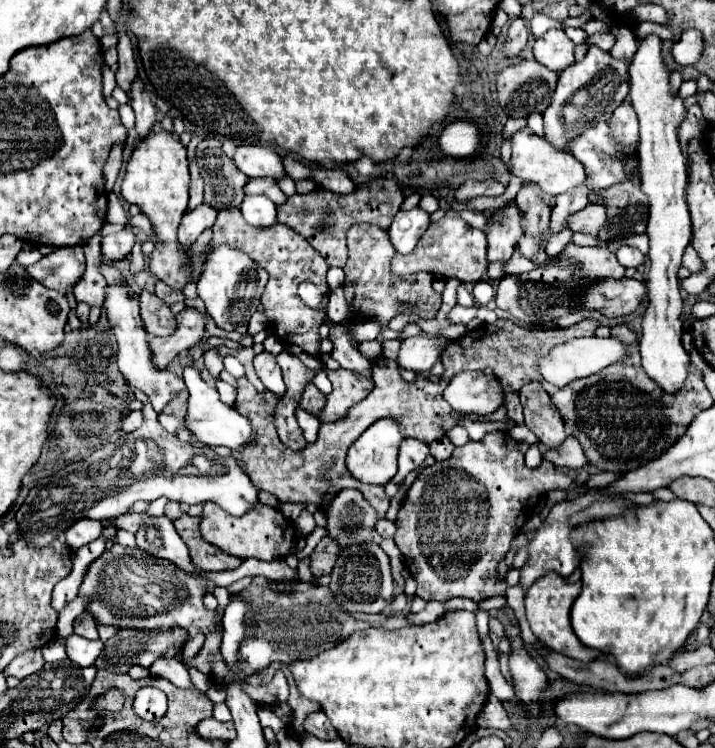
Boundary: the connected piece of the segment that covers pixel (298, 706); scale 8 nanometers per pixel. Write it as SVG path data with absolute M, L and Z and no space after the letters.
M286 669L286 677L288 677L288 683L290 683L290 699L288 699L288 703L294 709L292 729L300 729L302 727L302 721L306 719L306 715L308 713L314 713L314 711L320 711L320 705L316 701L304 699L300 695L300 691L298 691L298 687L296 687L296 683L294 683L294 679L292 679L292 675L290 675L288 669Z

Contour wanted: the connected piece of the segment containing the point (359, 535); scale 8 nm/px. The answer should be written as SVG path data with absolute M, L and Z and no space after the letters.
M346 489L338 493L338 497L326 505L326 517L328 535L334 537L342 547L372 539L376 513L360 491Z

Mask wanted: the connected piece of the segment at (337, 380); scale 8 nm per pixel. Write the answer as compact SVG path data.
M326 369L326 375L332 381L334 389L326 397L326 403L324 403L322 411L318 413L322 423L342 419L354 403L362 401L372 391L370 381L366 381L364 377L358 377L356 373L350 373L346 369L338 369L338 371Z

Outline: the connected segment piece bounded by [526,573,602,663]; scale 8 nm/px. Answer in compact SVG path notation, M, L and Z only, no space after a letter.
M548 573L546 577L538 579L528 589L528 595L526 595L526 619L528 619L530 629L536 635L536 639L542 641L548 649L552 649L556 653L562 653L562 655L568 655L572 659L578 659L582 663L588 663L588 661L598 659L602 655L602 651L590 649L590 647L582 645L580 639L576 637L576 633L572 631L572 625L570 625L570 607L572 607L574 599L580 595L580 589L582 589L582 583L568 585L566 579L556 577L554 573Z

